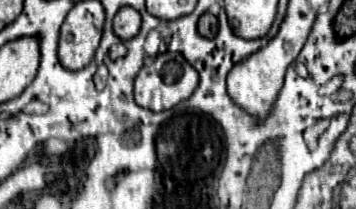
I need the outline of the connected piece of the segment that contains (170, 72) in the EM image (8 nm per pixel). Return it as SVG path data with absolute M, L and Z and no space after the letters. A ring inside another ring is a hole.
M166 51L140 69L134 81L134 97L138 105L152 111L162 111L174 107L182 99L188 99L196 87L198 87L198 71L182 57L182 53Z

